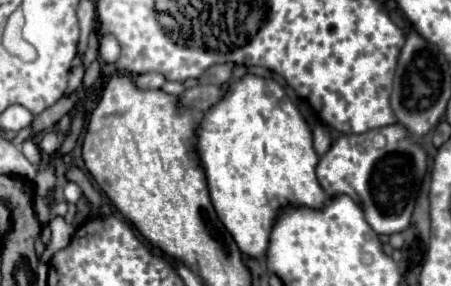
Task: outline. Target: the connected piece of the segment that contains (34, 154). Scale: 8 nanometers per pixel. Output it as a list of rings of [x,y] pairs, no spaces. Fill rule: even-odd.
[[[24,142],[22,144],[22,152],[24,152],[24,156],[30,160],[30,164],[32,166],[40,166],[40,162],[42,162],[42,148],[38,146],[38,144],[34,144],[34,142]]]

